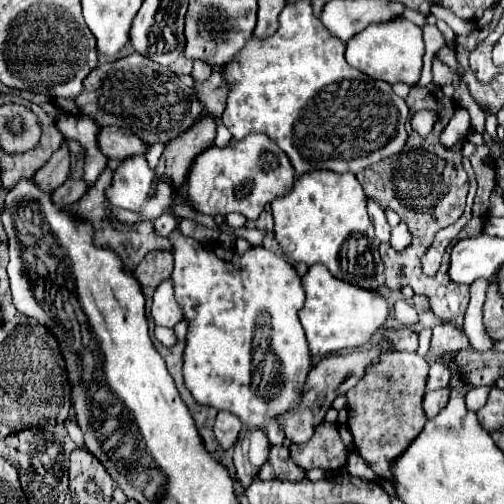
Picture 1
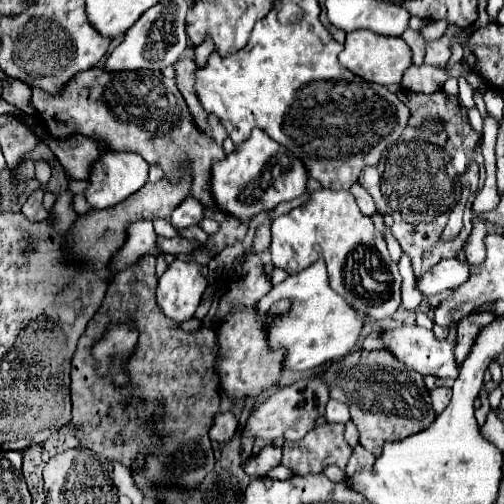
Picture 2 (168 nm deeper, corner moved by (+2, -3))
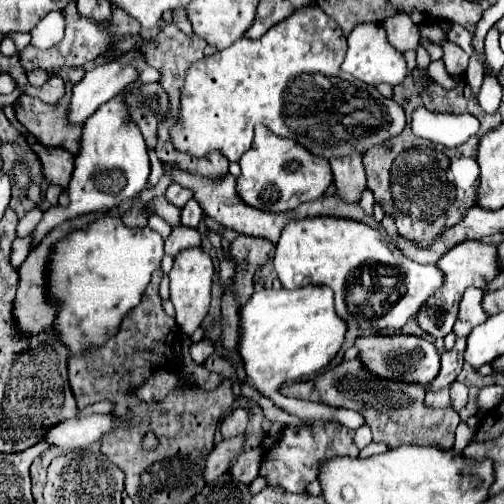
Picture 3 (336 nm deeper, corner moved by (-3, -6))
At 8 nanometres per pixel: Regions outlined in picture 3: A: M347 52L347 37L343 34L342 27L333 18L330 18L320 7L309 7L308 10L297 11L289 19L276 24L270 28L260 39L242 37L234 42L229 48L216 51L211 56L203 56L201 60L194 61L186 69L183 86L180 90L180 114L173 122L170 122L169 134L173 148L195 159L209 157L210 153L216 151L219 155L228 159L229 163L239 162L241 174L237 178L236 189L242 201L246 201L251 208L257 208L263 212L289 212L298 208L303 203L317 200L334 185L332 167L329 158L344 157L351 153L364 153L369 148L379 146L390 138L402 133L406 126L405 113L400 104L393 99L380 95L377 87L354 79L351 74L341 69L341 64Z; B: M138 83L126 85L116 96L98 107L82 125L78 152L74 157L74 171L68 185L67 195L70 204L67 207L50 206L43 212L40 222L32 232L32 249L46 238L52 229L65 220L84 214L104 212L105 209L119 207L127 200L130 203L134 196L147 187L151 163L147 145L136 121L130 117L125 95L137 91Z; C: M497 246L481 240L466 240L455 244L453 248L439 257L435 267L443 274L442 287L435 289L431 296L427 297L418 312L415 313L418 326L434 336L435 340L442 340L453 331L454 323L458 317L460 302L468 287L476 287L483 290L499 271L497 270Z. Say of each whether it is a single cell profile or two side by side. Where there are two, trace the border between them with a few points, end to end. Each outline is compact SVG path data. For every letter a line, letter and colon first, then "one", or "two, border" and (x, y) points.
A: two, border (328, 159), (259, 123), (254, 128), (251, 146), (239, 161)
B: one
C: one

